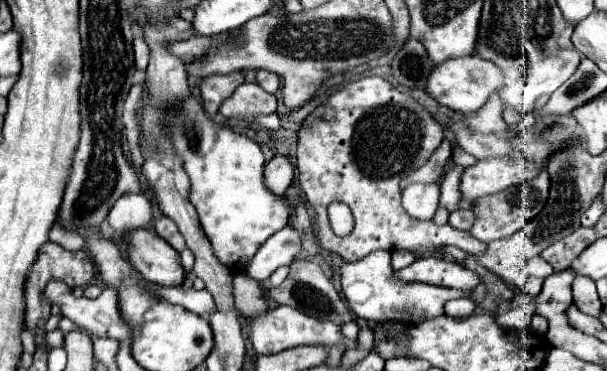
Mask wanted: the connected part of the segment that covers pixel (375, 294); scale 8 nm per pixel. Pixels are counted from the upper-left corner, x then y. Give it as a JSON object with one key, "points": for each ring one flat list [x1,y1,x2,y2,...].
{"points":[[374,251,368,257,356,261,356,263,344,263,340,267,340,281,344,297,350,305,350,309,366,321,384,323,384,321,402,321,406,325,416,325,424,319,432,319,444,313,444,303,448,299,468,297,468,291,456,291,456,289,444,289,436,285,424,285,424,283,396,283,394,270,391,265,390,251]]}

